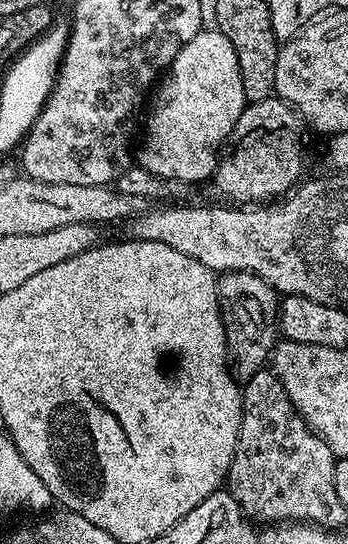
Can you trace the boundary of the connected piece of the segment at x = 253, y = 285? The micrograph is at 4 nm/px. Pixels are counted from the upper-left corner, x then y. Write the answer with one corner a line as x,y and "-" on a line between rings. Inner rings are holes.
221,273
216,282
216,290
220,296
220,315
224,318
226,343
230,368
237,380
243,383
249,381
259,369
265,368
271,358
278,340
278,294
264,280
253,273

